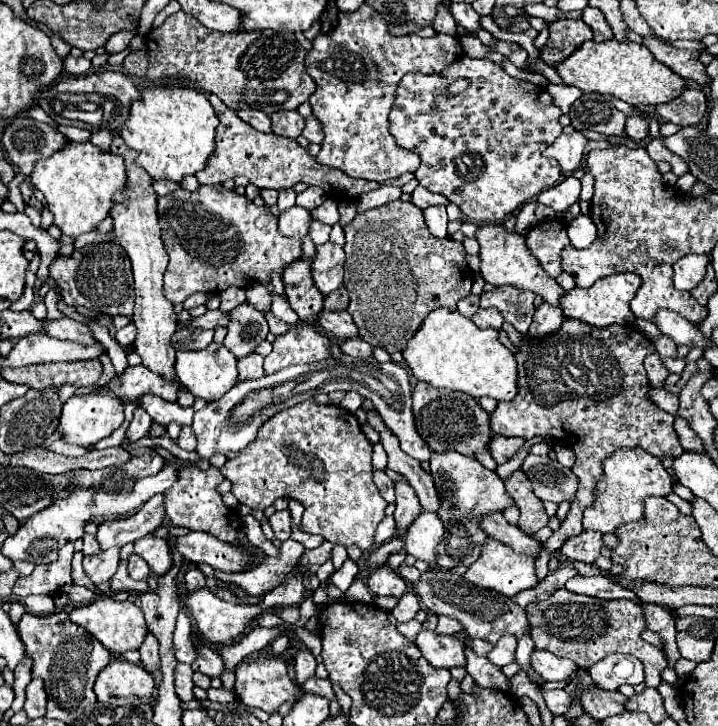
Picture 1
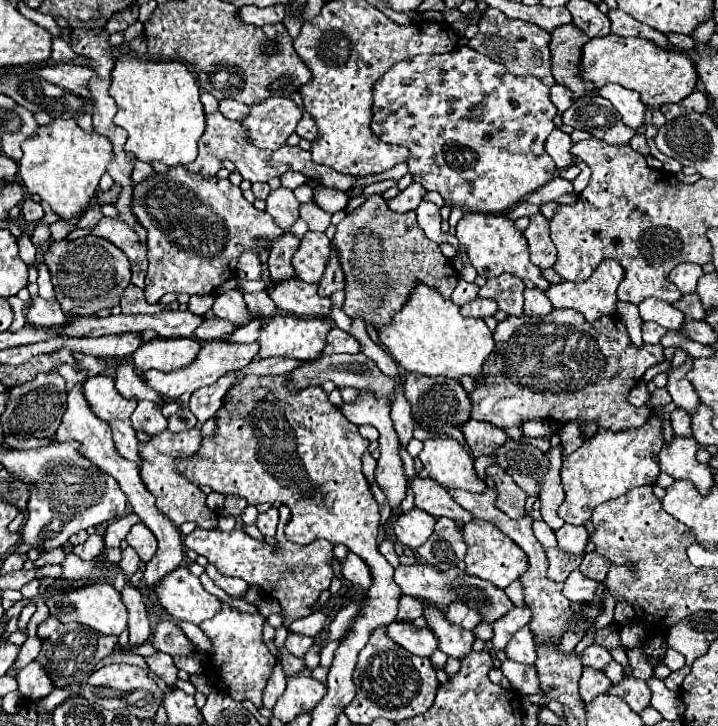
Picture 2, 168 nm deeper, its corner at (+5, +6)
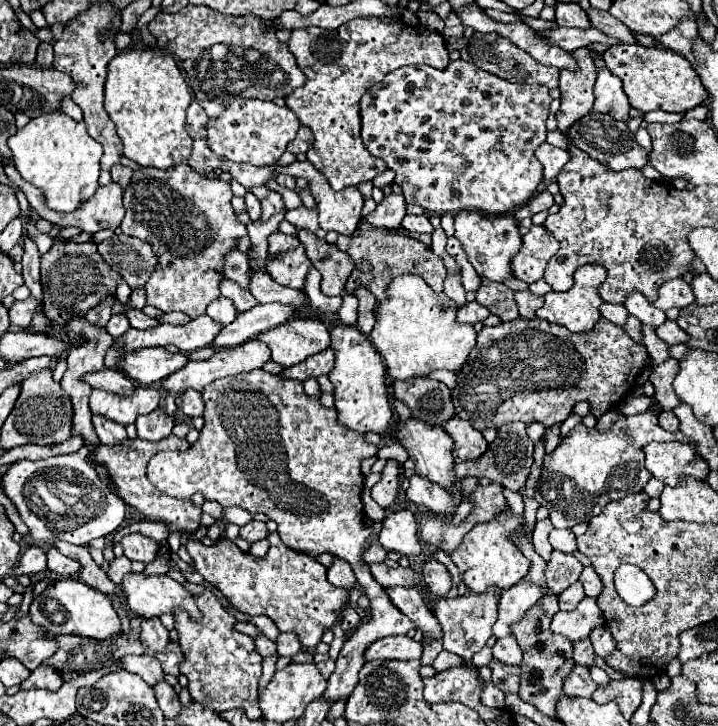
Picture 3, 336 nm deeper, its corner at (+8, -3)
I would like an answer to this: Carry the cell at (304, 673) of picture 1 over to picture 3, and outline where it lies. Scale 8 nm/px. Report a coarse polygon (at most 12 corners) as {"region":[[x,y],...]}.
{"region":[[295,633],[277,637],[277,651],[283,657],[301,651]]}

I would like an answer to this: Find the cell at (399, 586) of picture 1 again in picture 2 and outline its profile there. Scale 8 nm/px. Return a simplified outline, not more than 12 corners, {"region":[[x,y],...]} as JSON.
{"region":[[348,552],[342,564],[342,576],[354,586],[372,584],[364,560]]}

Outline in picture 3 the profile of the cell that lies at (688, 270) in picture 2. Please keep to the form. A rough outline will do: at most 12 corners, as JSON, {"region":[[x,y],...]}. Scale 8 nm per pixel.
{"region":[[671,279],[659,289],[655,307],[687,307],[695,301],[691,285]]}

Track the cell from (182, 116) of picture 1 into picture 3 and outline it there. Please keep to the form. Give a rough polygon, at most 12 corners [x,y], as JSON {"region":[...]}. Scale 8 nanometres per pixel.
{"region":[[121,51],[105,111],[123,155],[171,169],[191,155],[189,87],[171,59]]}

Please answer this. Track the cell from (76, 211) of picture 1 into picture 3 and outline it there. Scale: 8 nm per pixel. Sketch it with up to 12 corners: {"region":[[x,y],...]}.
{"region":[[43,113],[9,137],[45,205],[75,211],[99,187],[85,123]]}

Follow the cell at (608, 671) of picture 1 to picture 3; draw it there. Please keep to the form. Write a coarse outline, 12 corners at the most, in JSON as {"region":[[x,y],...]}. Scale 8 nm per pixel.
{"region":[[581,639],[573,645],[577,665],[591,667],[595,651],[591,641]]}

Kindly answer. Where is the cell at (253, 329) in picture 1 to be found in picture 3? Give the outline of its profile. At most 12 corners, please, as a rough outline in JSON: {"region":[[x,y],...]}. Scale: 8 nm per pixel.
{"region":[[217,297],[207,315],[219,325],[235,319],[237,311],[229,299]]}

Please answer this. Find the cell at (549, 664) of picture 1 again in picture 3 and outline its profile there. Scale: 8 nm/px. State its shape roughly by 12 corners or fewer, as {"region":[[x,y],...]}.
{"region":[[511,637],[497,639],[493,657],[505,665],[519,665],[523,651]]}

